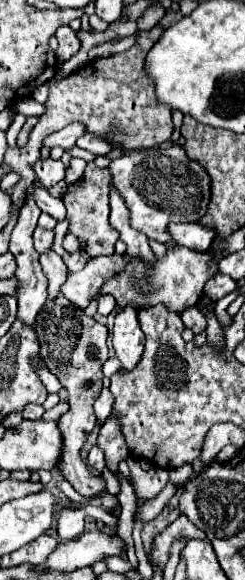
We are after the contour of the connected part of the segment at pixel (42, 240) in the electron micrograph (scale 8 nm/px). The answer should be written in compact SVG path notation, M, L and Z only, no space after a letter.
M37 226L35 232L33 232L33 242L35 242L35 250L39 254L45 252L45 250L49 250L51 244L53 244L53 230L45 230L45 228Z

